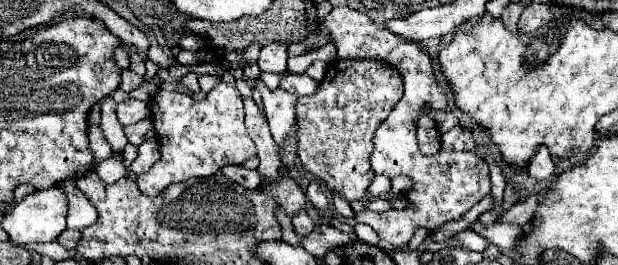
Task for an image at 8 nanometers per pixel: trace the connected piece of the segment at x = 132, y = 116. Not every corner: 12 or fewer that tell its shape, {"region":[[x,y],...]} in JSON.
{"region":[[139,99],[117,105],[121,125],[131,125],[151,115],[149,105]]}

